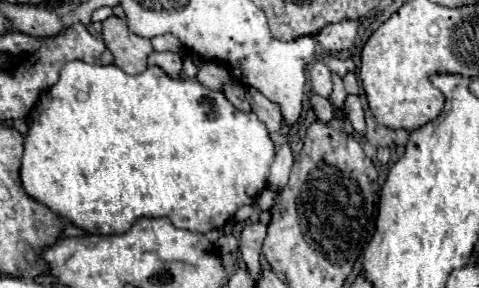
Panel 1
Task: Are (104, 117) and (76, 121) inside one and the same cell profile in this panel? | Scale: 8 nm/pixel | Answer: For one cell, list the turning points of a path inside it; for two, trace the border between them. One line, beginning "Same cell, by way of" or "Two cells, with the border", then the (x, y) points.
Same cell, by way of (88, 110)

